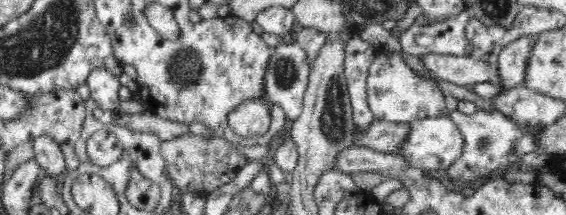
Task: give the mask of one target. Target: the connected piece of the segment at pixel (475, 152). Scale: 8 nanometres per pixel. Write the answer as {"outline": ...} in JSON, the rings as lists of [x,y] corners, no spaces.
{"outline":[[[459,110],[449,112],[449,118],[460,128],[467,143],[464,156],[447,170],[453,182],[467,182],[492,174],[493,170],[510,163],[520,163],[520,156],[538,151],[538,146],[525,133],[527,126],[510,122],[502,113],[486,113],[478,110],[466,115]]]}

